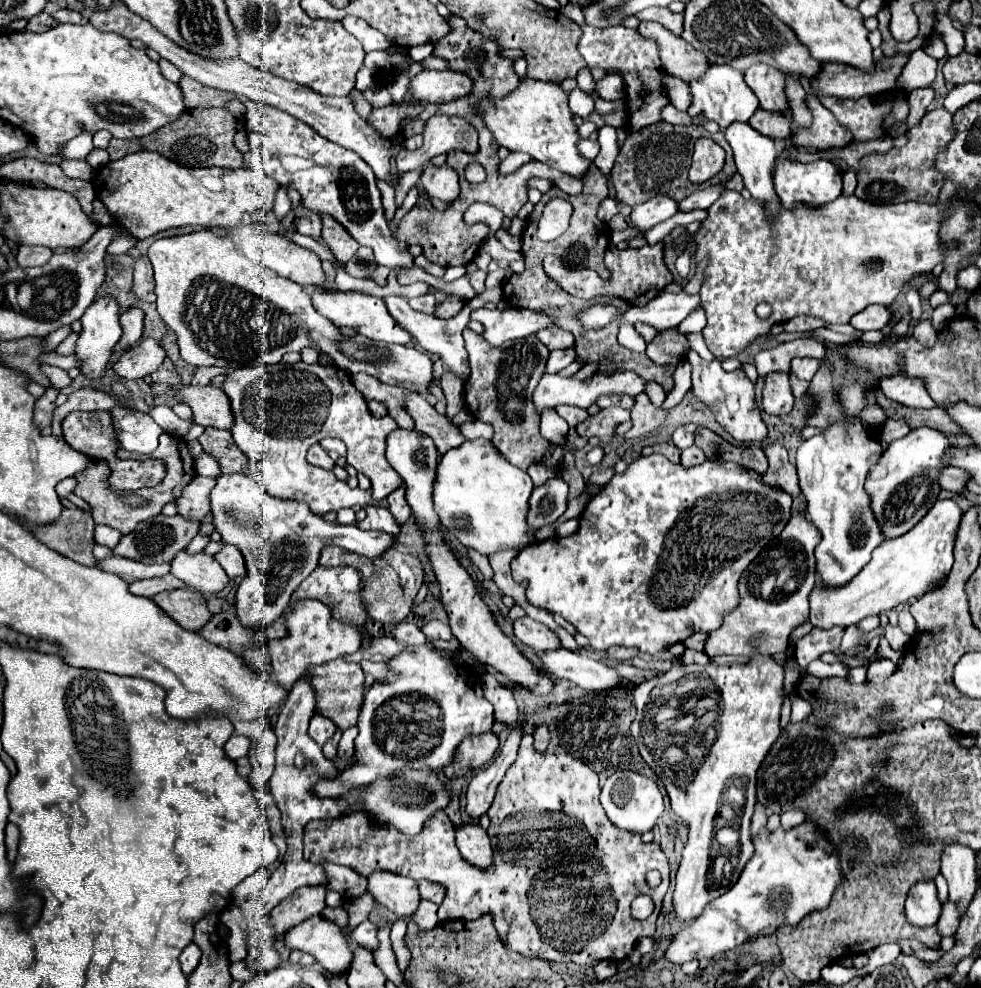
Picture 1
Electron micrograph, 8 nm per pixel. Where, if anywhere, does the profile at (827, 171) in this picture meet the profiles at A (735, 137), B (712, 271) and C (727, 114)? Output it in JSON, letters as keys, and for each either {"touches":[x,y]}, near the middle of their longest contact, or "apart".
{"A":{"touches":[773,181]},"B":{"touches":[810,206]},"C":"apart"}

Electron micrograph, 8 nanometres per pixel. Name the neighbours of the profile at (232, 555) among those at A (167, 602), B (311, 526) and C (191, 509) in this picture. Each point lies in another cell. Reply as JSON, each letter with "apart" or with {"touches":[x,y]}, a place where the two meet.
{"A":"apart","B":{"touches":[241,555]},"C":"apart"}

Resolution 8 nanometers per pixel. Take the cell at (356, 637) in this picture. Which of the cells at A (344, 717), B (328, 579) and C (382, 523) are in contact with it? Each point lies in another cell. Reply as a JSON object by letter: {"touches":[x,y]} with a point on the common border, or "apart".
{"A":{"touches":[322,663]},"B":{"touches":[329,611]},"C":"apart"}

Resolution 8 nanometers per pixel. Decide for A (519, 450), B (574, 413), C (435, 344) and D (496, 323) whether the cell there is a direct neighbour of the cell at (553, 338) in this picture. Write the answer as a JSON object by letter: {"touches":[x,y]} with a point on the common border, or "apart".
{"A":{"touches":[542,343]},"B":"apart","C":"apart","D":{"touches":[543,327]}}

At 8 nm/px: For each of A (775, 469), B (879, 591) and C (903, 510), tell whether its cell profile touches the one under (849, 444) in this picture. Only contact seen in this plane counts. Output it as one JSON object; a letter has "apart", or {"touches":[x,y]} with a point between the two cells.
{"A":{"touches":[798,478]},"B":{"touches":[854,575]},"C":{"touches":[870,496]}}

